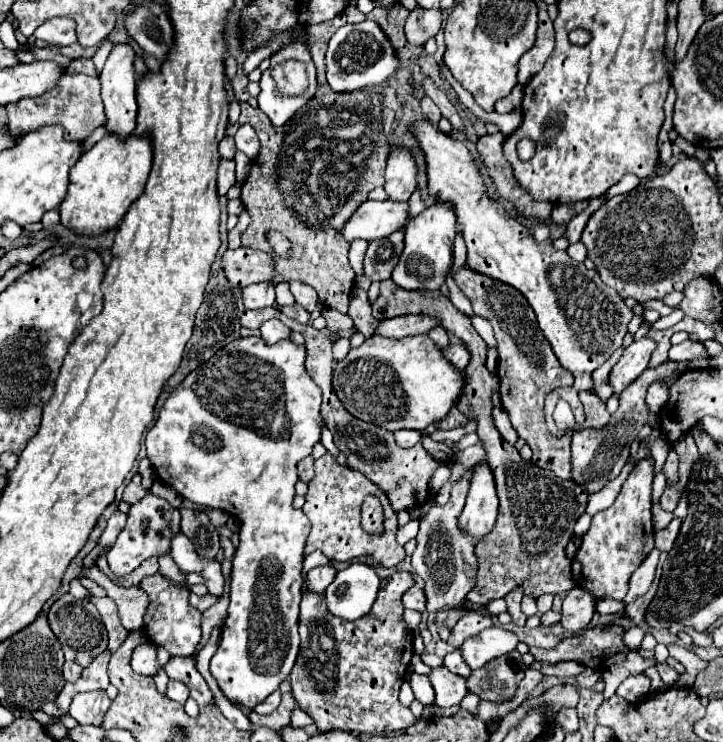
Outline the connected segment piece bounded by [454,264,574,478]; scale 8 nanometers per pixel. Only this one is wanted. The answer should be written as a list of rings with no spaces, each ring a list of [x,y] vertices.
[[[464,264],[456,274],[454,282],[458,288],[466,294],[466,298],[472,302],[474,314],[486,318],[492,328],[498,342],[498,380],[500,380],[500,398],[502,406],[510,416],[510,422],[518,436],[526,440],[526,444],[532,448],[532,462],[540,468],[552,470],[560,478],[570,478],[571,468],[571,436],[566,438],[554,438],[544,424],[544,396],[558,388],[558,386],[572,386],[574,376],[566,368],[560,366],[558,358],[554,356],[550,342],[544,340],[534,310],[530,308],[528,300],[510,284],[504,284],[500,280],[494,280],[490,276],[484,276],[476,270],[472,270],[468,264]]]

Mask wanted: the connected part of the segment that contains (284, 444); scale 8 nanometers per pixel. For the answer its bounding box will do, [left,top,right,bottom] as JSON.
[146,336,324,708]

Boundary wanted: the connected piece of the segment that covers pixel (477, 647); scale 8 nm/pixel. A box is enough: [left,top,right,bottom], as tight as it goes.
[462,628,518,670]

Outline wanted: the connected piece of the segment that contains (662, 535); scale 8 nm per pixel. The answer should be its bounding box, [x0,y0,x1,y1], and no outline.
[654,518,681,552]

